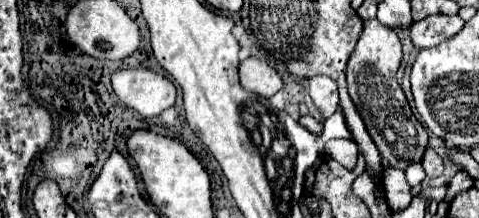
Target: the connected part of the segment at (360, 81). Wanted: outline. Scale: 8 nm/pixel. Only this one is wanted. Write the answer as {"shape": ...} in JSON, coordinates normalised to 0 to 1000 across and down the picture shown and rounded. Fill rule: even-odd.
{"shape":[[[787,87],[762,96],[749,197],[724,280],[729,436],[745,482],[745,509],[762,555],[800,739],[825,775],[837,775],[837,748],[866,748],[879,729],[879,693],[891,683],[891,601],[858,518],[850,445],[825,353],[833,289],[837,197],[829,151],[795,115]]]}

